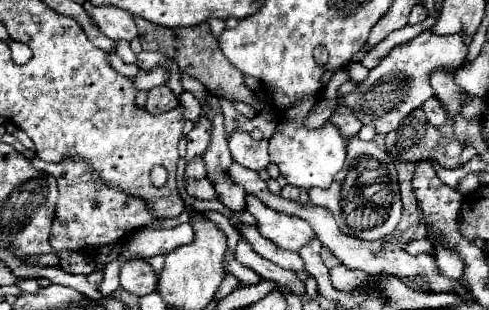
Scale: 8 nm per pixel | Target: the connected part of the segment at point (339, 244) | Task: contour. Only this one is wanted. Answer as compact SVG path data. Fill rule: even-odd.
M231 163L229 169L227 169L227 175L231 177L231 181L233 181L235 185L243 187L247 195L257 197L257 199L259 199L263 205L267 205L269 209L275 209L275 211L279 211L279 213L289 213L289 215L295 215L295 217L307 221L307 223L313 227L315 235L319 237L321 245L327 247L337 259L341 259L343 265L347 265L349 269L359 269L359 271L365 271L365 273L385 273L385 275L395 275L395 277L425 275L425 277L429 279L429 283L431 283L431 285L429 285L429 291L453 291L453 293L465 293L465 291L467 291L463 285L459 285L459 281L453 281L453 279L447 279L447 277L439 275L433 255L417 255L417 257L413 257L413 255L409 255L407 251L403 251L401 247L389 243L387 239L361 241L361 239L357 239L357 237L345 235L345 233L339 229L339 225L337 225L333 213L329 213L329 209L317 207L317 205L313 205L313 203L291 201L291 199L285 199L285 197L281 197L281 195L271 193L269 187L267 187L267 183L265 183L255 171L245 169L245 167L239 165L239 163Z

